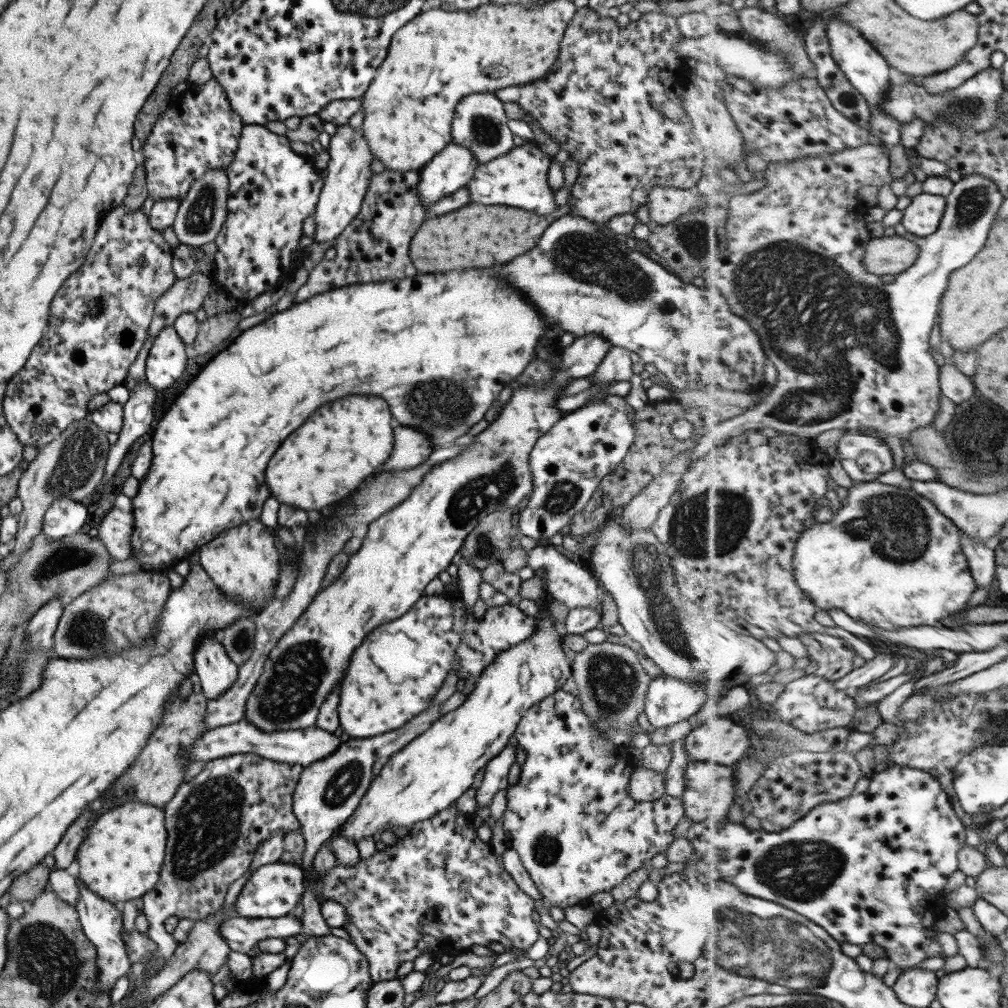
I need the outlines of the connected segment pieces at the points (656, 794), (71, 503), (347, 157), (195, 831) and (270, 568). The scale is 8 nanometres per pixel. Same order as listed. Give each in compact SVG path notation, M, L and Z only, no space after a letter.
M635 768L626 786L627 794L637 802L652 801L665 795L664 773L653 772L648 768Z
M69 498L53 499L42 519L42 533L48 539L77 533L87 519L85 505Z
M347 124L336 126L326 150L329 160L323 171L324 183L318 194L313 214L316 227L314 236L311 238L316 243L327 242L327 240L335 238L359 212L372 175L369 163L374 158L361 128L354 129Z
M251 754L214 758L206 761L203 768L189 782L181 783L171 800L164 804L162 811L166 828L166 853L158 881L139 900L139 912L145 915L148 922L149 930L145 934L157 947L155 966L143 972L143 977L155 975L177 948L178 943L164 928L168 916L196 921L218 911L225 898L227 886L246 871L257 845L270 837L274 830L283 829L289 832L300 828L292 813L292 794L301 769L301 765L273 762Z
M259 519L251 520L225 530L202 544L197 552L200 567L221 590L221 594L227 594L229 598L235 598L258 612L275 596L279 576L277 550L271 533L270 528L263 526Z

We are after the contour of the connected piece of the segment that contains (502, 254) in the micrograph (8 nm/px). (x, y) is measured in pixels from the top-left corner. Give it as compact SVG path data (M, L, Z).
M466 204L437 218L425 218L409 241L408 255L419 272L447 272L455 268L485 268L503 264L535 248L542 232L556 218L567 215L571 206L559 205L548 216L505 205Z

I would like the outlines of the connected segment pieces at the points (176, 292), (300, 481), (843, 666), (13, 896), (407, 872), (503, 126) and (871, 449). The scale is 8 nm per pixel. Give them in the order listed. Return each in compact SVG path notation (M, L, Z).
M195 271L187 278L176 278L165 294L156 301L153 314L146 330L147 339L151 342L156 334L184 312L195 312L209 290L208 276Z
M353 394L327 402L311 412L305 424L293 430L271 456L265 470L269 496L281 504L314 513L355 490L365 476L389 458L391 446L391 414L381 398Z
M822 632L803 633L798 637L808 646L809 658L817 662L818 669L815 674L836 681L853 670L855 648L843 638Z
M38 862L27 872L22 872L19 876L16 876L12 880L12 885L6 889L11 902L23 901L28 903L35 900L41 894L41 891L46 888L50 870L45 863Z
M454 804L449 805L447 808L440 810L437 814L434 814L431 818L426 818L425 820L414 822L409 826L409 830L405 836L402 838L397 838L397 840L391 845L385 845L385 847L380 851L375 851L369 858L359 857L359 861L353 866L341 865L338 860L333 866L327 870L327 872L322 876L322 879L316 881L313 872L311 872L311 880L305 880L305 872L301 869L300 865L296 865L293 862L282 863L279 860L260 866L256 868L249 879L245 881L245 884L241 888L241 891L237 895L233 909L236 910L237 917L245 918L277 918L280 916L285 916L291 914L295 908L295 904L301 900L301 894L305 890L311 888L311 892L315 895L315 892L320 892L322 896L318 903L320 904L325 900L334 900L339 904L344 906L346 917L345 922L341 925L347 936L349 936L349 943L355 945L355 948L361 952L361 955L365 957L367 965L369 965L369 977L372 983L381 982L385 980L396 979L396 970L403 962L413 961L421 954L428 954L431 956L432 960L439 959L443 954L445 954L444 946L450 945L453 952L462 952L469 950L473 945L487 947L489 943L497 942L504 947L504 949L517 949L520 951L525 951L531 947L531 945L537 940L539 933L537 930L537 921L535 918L535 911L533 910L533 899L527 896L518 886L515 881L507 874L507 871L503 868L502 861L495 856L491 847L488 843L482 842L475 833L470 822L470 816L461 815L457 809L455 809Z
M475 93L462 96L454 108L450 124L451 141L468 148L478 164L505 154L513 146L513 134L505 117L503 103L493 93Z
M845 430L837 449L840 462L855 483L877 481L880 474L893 470L893 452L883 439L855 430Z

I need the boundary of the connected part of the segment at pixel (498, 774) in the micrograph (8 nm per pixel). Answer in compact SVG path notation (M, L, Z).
M505 745L487 764L483 767L483 778L481 785L473 790L476 800L476 808L489 806L490 799L497 792L508 786L507 770L515 762L515 747Z

